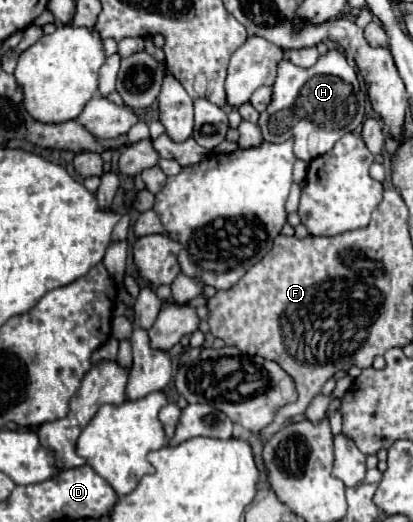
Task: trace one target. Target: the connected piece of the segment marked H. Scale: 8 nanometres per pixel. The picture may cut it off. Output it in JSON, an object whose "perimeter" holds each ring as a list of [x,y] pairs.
{"perimeter":[[[329,50],[325,56],[319,56],[317,64],[315,64],[315,66],[311,66],[311,68],[299,68],[299,66],[291,64],[289,60],[283,60],[283,64],[279,64],[279,74],[277,74],[277,80],[275,80],[275,84],[273,84],[271,102],[269,102],[267,110],[263,110],[263,112],[259,114],[259,128],[261,128],[263,140],[265,140],[265,142],[271,142],[271,144],[273,144],[273,142],[275,142],[275,144],[279,144],[279,142],[285,142],[285,140],[293,138],[293,140],[295,140],[295,156],[297,156],[299,160],[303,160],[303,162],[311,162],[313,158],[323,156],[325,152],[329,152],[329,150],[333,148],[333,144],[335,144],[339,138],[343,138],[347,132],[355,132],[355,130],[361,126],[363,116],[365,116],[365,94],[361,92],[361,86],[359,86],[359,80],[357,80],[355,70],[349,66],[347,58],[345,58],[339,50]]]}

